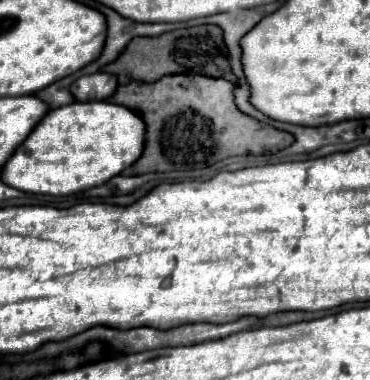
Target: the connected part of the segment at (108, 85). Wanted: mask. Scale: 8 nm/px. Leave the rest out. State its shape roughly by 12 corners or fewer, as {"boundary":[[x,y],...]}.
{"boundary":[[108,72],[80,76],[72,86],[78,102],[106,100],[116,90]]}

